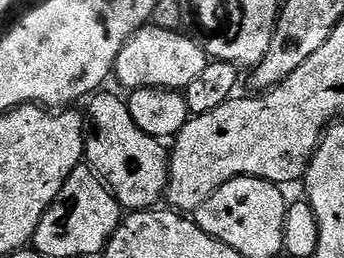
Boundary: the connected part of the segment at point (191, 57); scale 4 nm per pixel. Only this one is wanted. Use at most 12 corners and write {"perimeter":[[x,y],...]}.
{"perimeter":[[146,26],[119,50],[115,80],[188,88],[207,55],[184,31]]}

